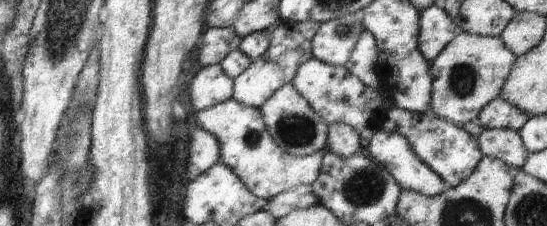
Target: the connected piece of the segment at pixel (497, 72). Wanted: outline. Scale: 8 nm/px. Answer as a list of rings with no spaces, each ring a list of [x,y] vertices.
[[[457,32],[441,54],[430,62],[431,109],[436,116],[443,116],[457,124],[477,119],[481,109],[490,100],[499,97],[515,59],[515,54],[503,44],[501,37]]]

